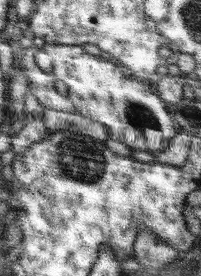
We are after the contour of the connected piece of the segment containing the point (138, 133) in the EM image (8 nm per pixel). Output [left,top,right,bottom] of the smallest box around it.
[18,42,179,154]

